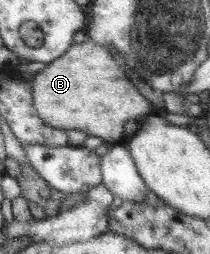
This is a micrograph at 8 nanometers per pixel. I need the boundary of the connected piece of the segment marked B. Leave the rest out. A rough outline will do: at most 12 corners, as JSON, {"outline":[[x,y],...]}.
{"outline":[[88,36],[30,80],[42,123],[103,141],[151,103]]}

